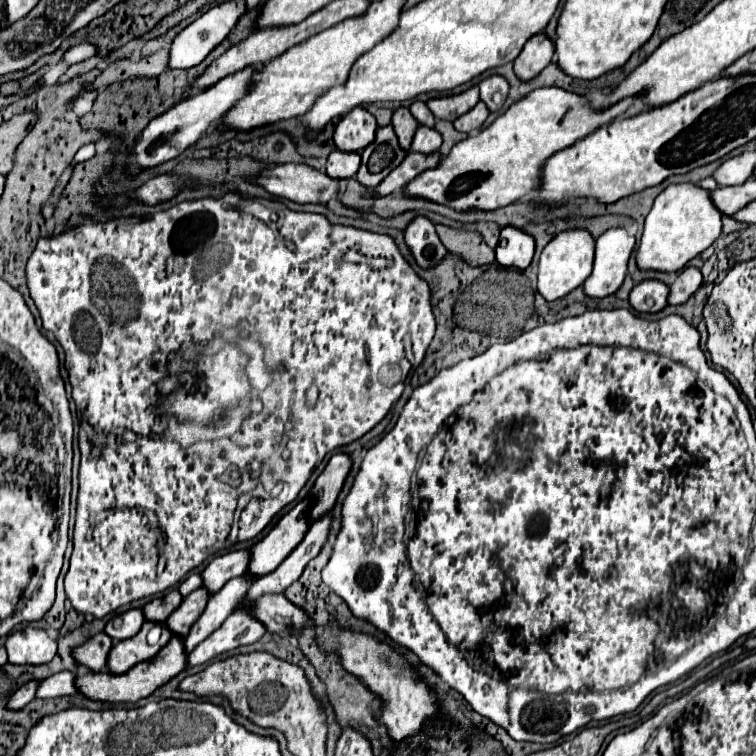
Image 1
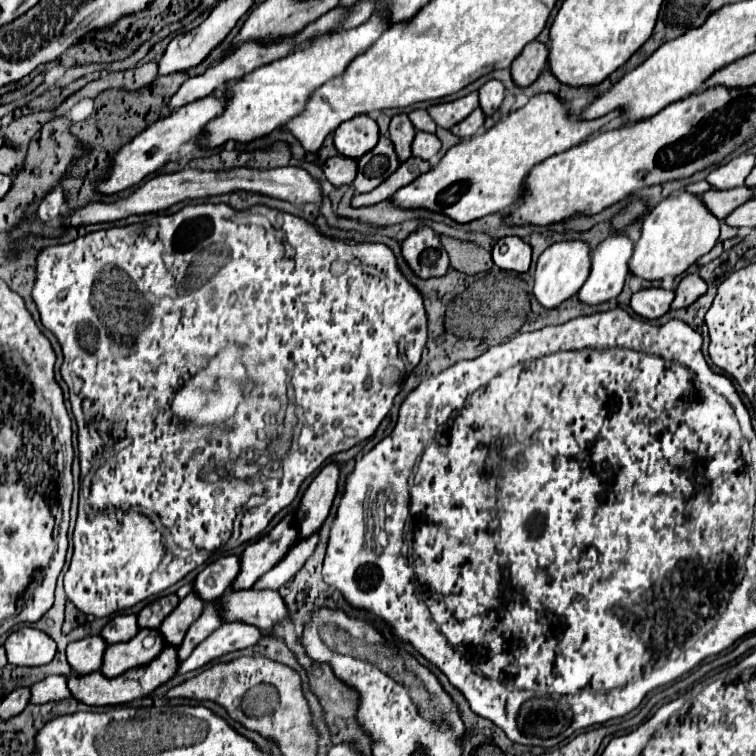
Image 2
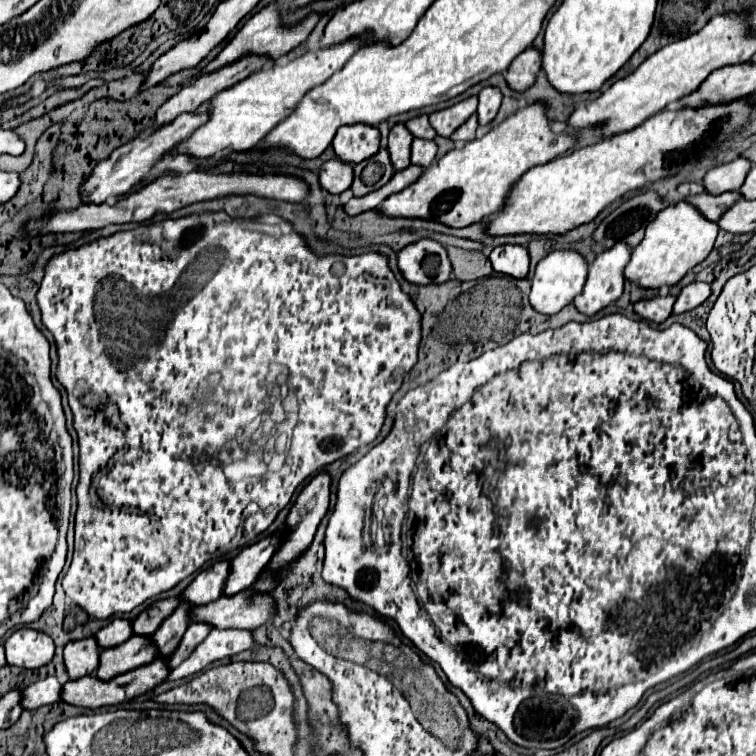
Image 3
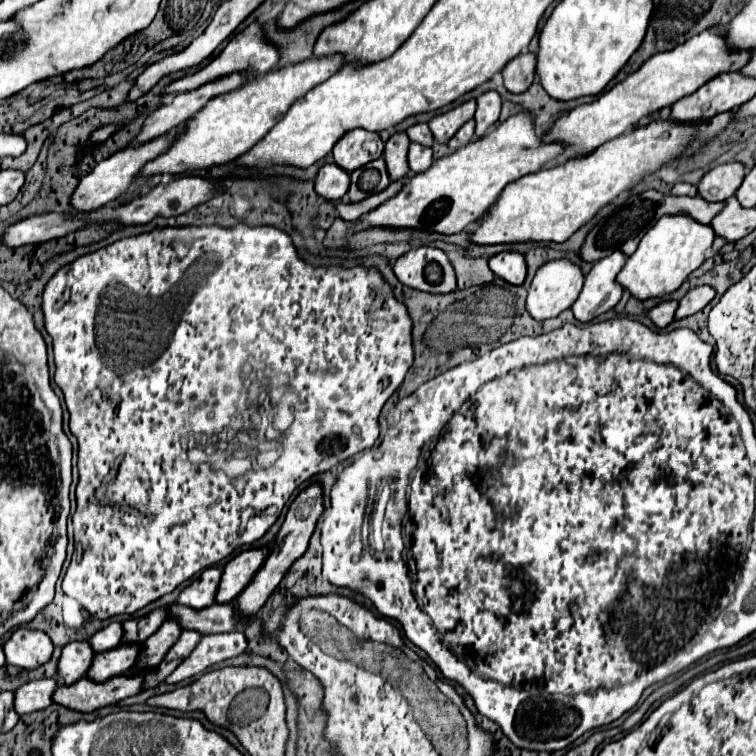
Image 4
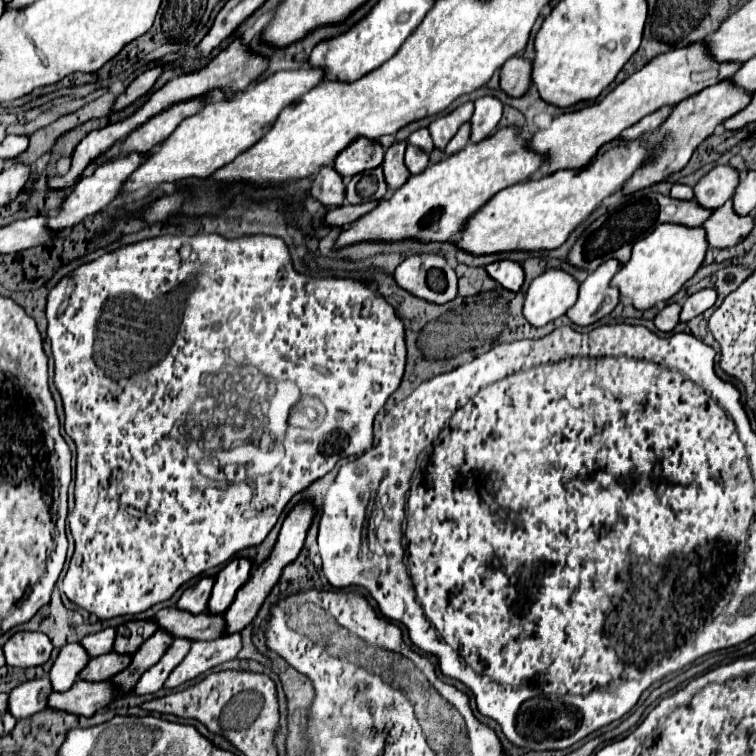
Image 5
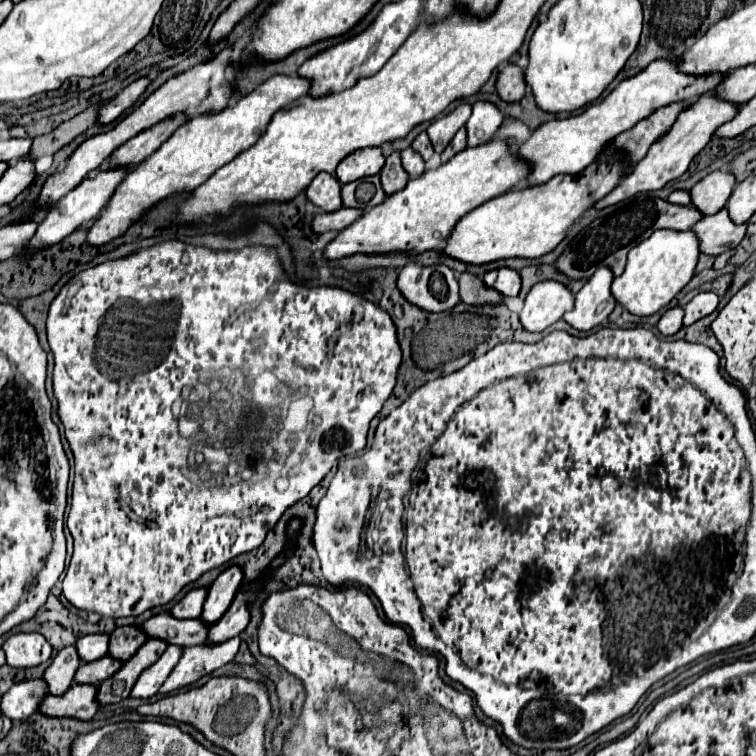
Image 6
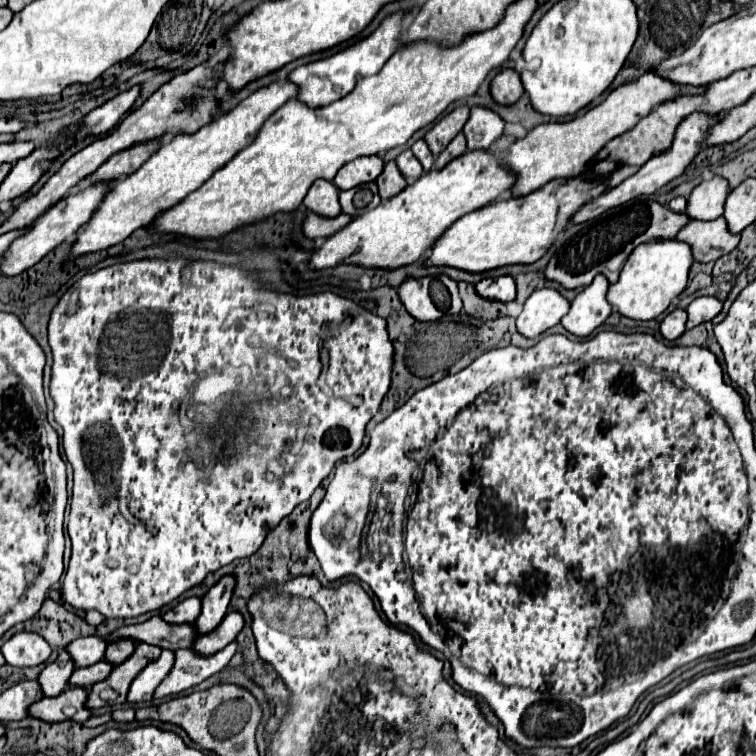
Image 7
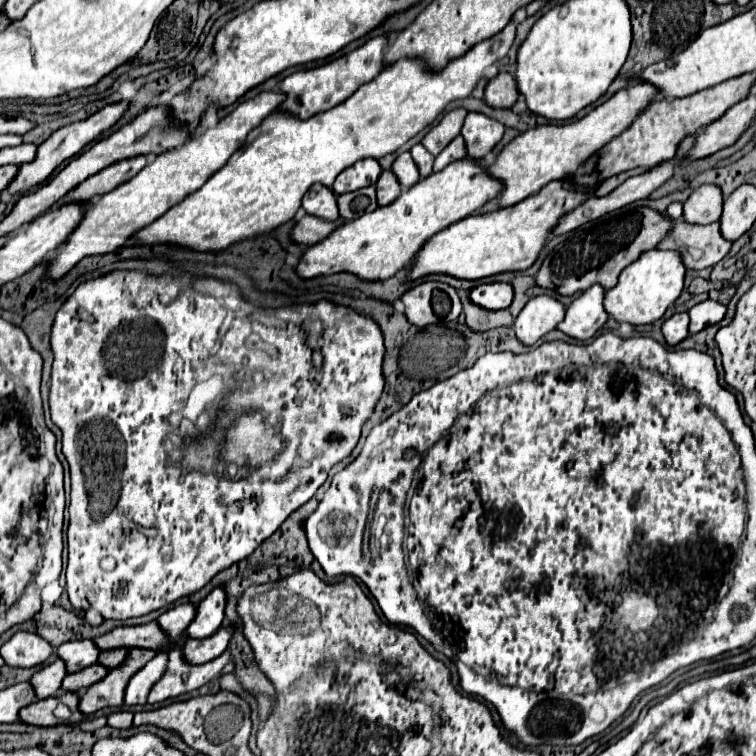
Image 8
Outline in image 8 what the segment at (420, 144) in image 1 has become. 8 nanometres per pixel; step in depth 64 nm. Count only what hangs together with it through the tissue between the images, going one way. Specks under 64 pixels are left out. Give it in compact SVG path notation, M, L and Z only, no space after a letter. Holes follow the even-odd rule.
M402 152L396 162L392 164L392 170L396 174L396 178L400 180L402 188L410 188L412 184L416 184L420 180L420 172L418 166L414 162L414 158L410 156L410 152Z

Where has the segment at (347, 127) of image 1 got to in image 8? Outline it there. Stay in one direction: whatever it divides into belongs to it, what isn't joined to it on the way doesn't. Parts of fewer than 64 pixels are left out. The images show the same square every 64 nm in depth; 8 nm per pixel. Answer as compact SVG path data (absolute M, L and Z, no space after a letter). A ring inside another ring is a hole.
M364 158L348 168L344 168L336 180L334 180L334 192L336 194L344 194L344 192L354 192L358 188L364 188L364 186L370 186L378 180L382 168L380 164L374 160L374 158Z

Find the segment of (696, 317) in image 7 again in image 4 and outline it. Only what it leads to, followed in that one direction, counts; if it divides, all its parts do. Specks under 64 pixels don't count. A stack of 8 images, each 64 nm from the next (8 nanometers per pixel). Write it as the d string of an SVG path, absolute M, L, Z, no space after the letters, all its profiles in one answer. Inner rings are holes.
M696 286L696 288L690 288L684 298L680 300L678 304L678 310L676 310L676 318L686 318L690 314L696 314L698 310L702 310L712 298L714 298L714 288L712 286Z

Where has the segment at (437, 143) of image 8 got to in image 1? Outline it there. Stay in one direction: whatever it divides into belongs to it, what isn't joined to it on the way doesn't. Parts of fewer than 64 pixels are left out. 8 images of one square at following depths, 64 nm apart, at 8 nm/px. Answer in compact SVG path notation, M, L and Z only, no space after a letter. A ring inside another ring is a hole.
M472 86L472 88L468 88L466 92L460 92L460 94L430 98L426 104L436 118L456 120L456 116L460 116L460 114L468 112L472 106L476 106L478 100L480 100L478 98L478 86Z

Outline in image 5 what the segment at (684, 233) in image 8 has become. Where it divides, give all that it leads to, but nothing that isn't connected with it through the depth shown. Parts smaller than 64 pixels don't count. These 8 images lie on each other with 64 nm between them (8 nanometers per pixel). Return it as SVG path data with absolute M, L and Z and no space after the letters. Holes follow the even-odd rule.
M728 200L724 206L720 206L704 222L704 230L708 232L708 242L716 250L730 248L730 246L742 242L750 234L752 228L754 228L754 216L736 214L732 200Z

